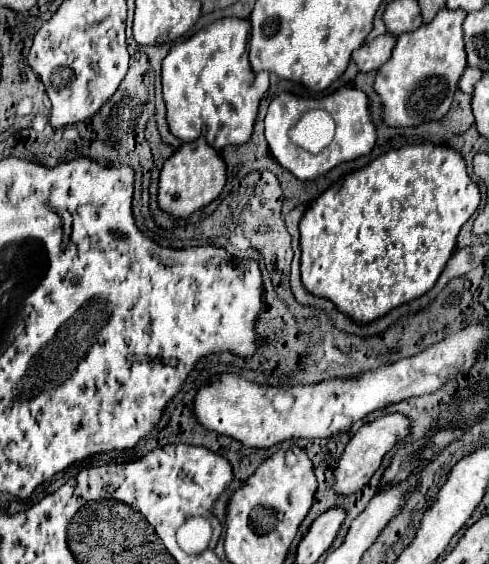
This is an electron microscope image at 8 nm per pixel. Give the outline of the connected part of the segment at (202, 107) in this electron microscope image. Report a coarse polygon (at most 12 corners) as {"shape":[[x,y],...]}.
{"shape":[[222,17],[162,61],[180,141],[244,145],[268,73]]}

